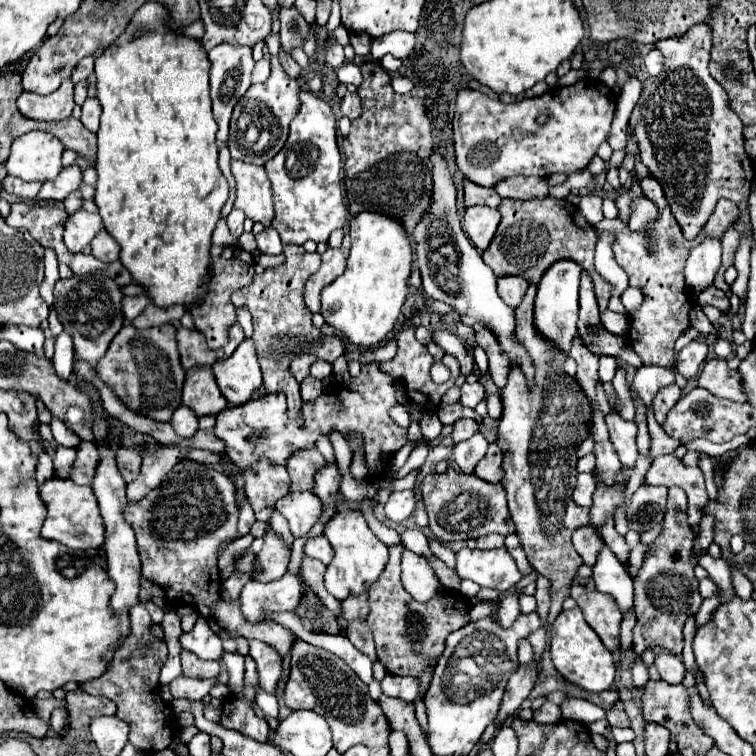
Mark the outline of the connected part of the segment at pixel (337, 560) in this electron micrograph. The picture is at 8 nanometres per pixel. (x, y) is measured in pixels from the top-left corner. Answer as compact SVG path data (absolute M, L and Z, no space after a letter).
M352 508L338 510L326 524L324 536L330 540L330 544L336 552L334 560L326 568L328 592L338 600L344 600L350 594L366 592L374 584L374 580L382 574L382 568L386 566L386 560L388 560L388 548L374 536L374 532L370 530L370 526L364 520L364 514L360 510L352 510Z

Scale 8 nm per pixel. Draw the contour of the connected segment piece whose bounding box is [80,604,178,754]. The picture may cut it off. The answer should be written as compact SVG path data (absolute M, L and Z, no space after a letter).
M136 604L130 608L130 622L132 622L132 634L124 640L122 648L114 656L114 664L100 676L100 680L92 680L86 684L80 684L80 690L86 694L110 694L110 700L116 704L116 716L120 720L126 720L130 724L130 740L136 748L144 752L160 752L170 746L172 738L178 736L178 724L176 714L158 694L158 674L168 658L168 650L164 640L156 638L152 634L152 618L144 604Z

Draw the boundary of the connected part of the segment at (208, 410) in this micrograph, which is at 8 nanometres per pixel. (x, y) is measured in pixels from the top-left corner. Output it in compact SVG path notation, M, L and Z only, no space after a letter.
M190 368L186 372L186 384L182 392L182 402L196 412L196 416L220 414L228 402L222 396L212 368Z

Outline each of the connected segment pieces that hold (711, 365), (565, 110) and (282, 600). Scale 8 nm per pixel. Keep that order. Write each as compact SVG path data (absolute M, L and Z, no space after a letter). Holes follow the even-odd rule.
M714 358L706 362L706 368L698 376L698 386L706 388L718 398L726 398L732 402L748 402L742 390L742 376L738 370L730 370L726 360Z
M594 78L578 80L572 86L566 88L552 88L542 96L536 98L524 98L518 102L504 104L498 98L490 98L480 90L462 88L456 98L456 124L454 124L454 140L456 140L456 164L458 170L468 178L470 182L478 186L492 188L500 180L512 178L512 176L540 176L548 178L556 172L578 172L584 170L590 160L594 158L598 146L608 138L610 124L616 110L616 96L614 92L604 84L596 82ZM540 114L546 114L548 120L538 126L536 118Z
M286 572L280 580L262 584L256 580L250 580L240 594L240 604L246 620L250 622L262 622L260 612L272 610L272 612L284 612L284 610L296 610L302 602L304 586L300 578L292 572Z

